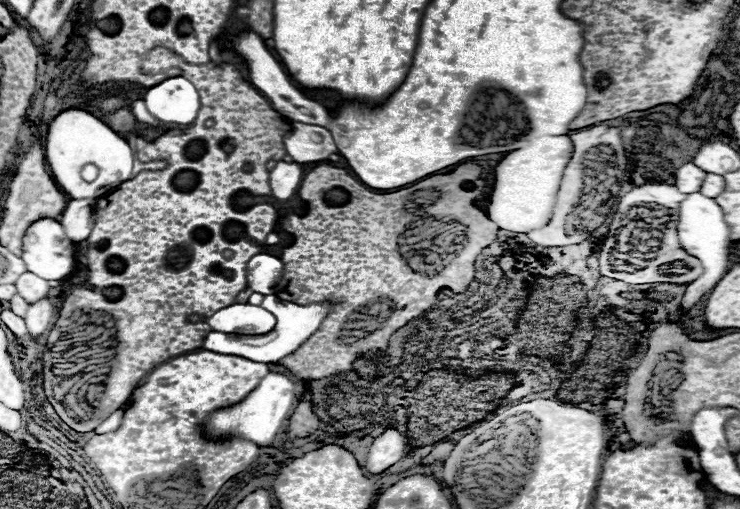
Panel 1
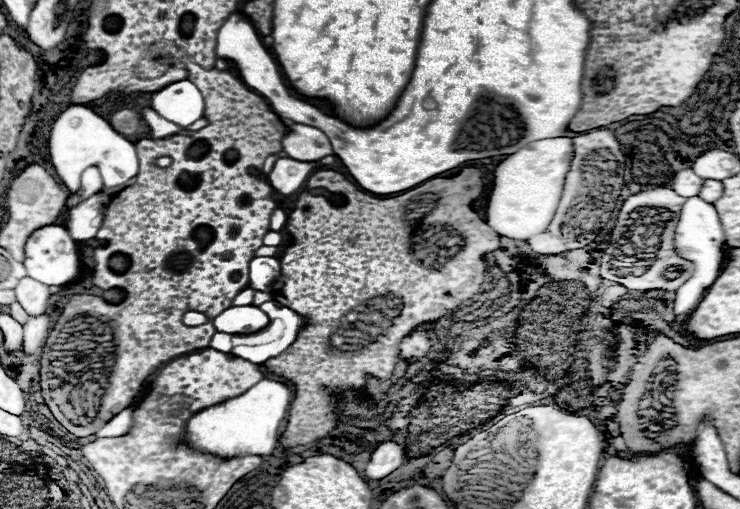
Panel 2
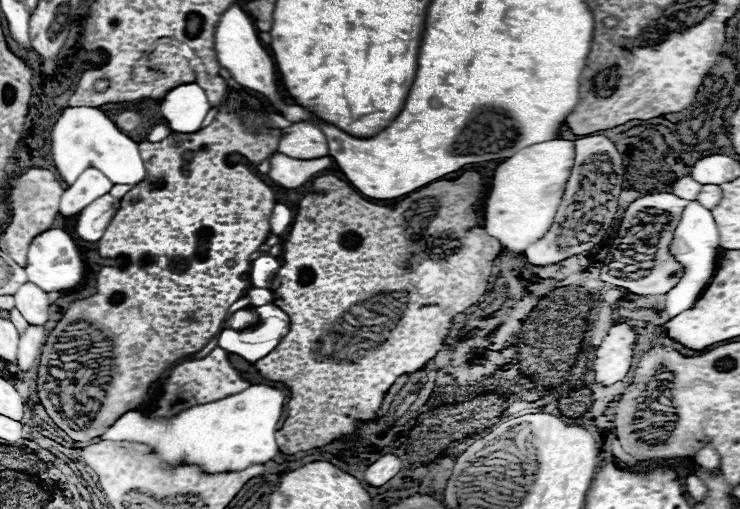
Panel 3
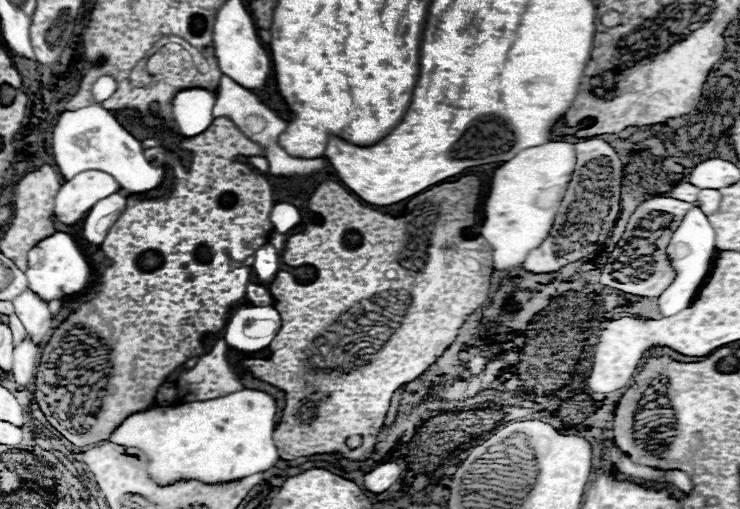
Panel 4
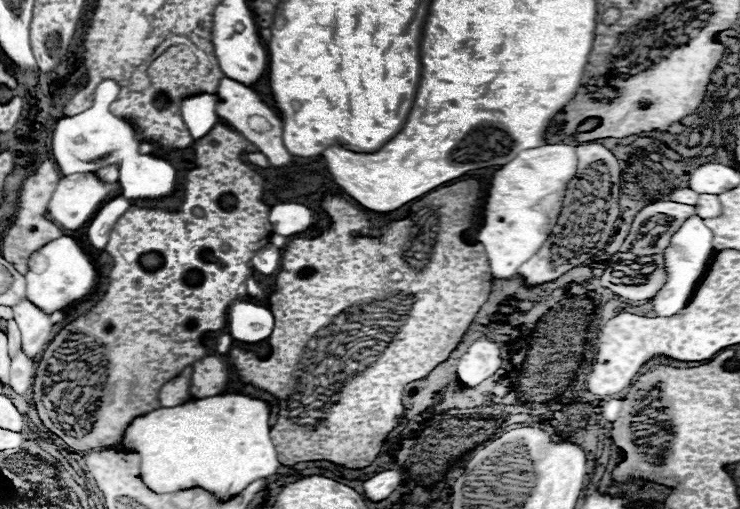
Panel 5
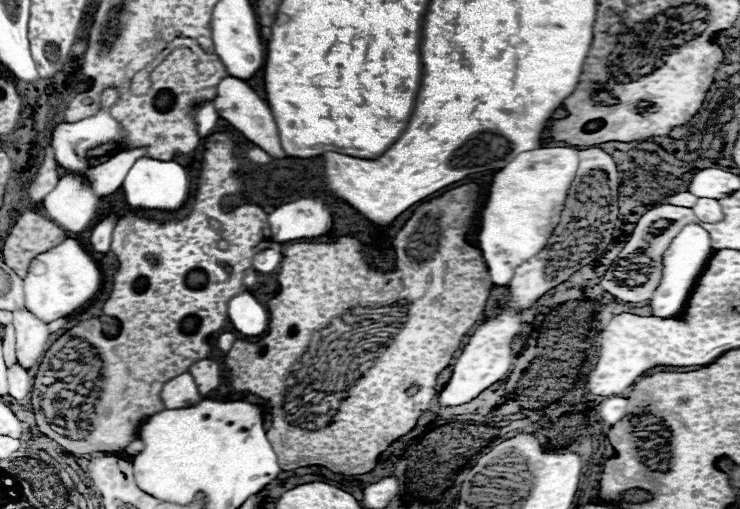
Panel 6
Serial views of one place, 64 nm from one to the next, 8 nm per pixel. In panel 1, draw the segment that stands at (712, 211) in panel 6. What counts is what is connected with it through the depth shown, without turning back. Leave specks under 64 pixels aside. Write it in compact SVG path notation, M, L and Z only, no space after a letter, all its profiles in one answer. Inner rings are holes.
M706 174L706 180L702 184L702 194L708 198L716 198L724 190L724 178L722 176L710 176Z

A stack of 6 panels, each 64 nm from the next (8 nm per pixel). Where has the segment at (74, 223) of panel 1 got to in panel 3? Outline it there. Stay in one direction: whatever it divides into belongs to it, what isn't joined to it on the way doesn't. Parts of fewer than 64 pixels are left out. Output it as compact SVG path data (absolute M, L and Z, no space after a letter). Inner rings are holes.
M106 194L76 216L76 234L86 242L98 242L118 210L120 198Z

